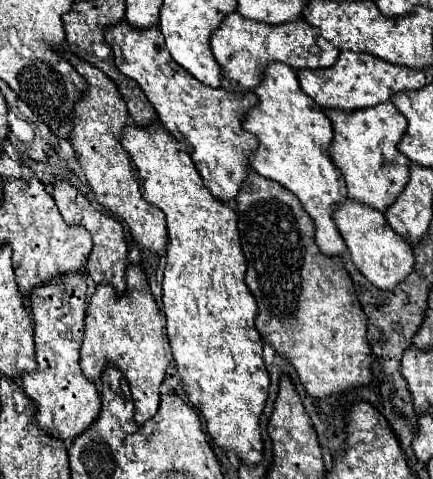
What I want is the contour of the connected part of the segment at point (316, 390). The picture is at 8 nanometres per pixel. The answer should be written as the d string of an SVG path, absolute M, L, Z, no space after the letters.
M248 167L248 177L236 195L236 213L240 243L248 263L246 285L258 301L256 329L262 339L272 343L272 347L294 365L302 385L314 399L336 395L350 387L368 385L374 357L366 339L366 315L358 303L354 283L340 257L328 257L316 247L312 221L296 195Z

